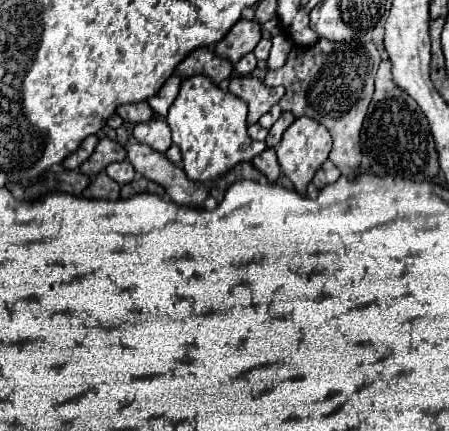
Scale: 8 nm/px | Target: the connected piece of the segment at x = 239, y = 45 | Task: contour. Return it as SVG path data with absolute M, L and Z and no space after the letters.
M238 20L232 30L216 44L214 52L220 58L236 64L242 56L252 52L260 40L260 24L250 20Z

